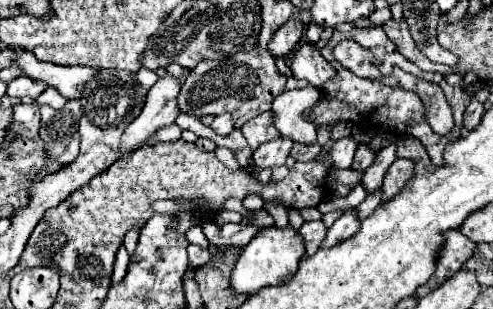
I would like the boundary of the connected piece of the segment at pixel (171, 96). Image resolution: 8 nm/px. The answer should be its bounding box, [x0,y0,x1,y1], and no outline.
[120,76,180,154]

